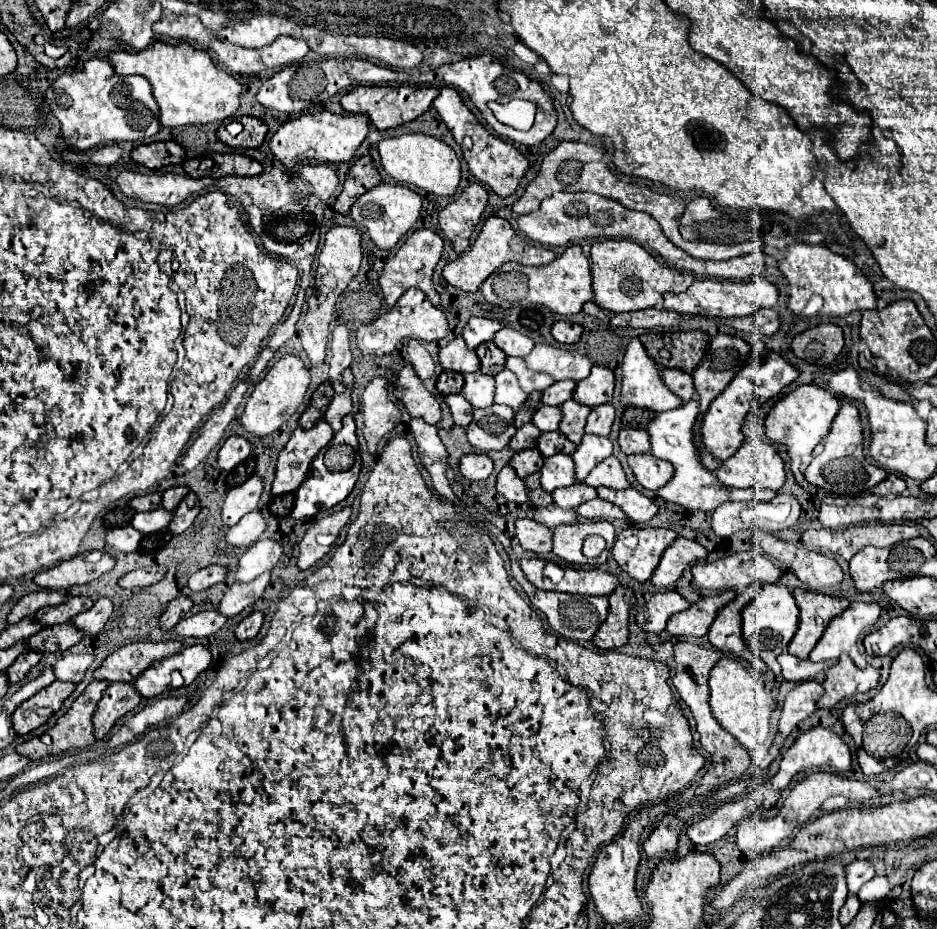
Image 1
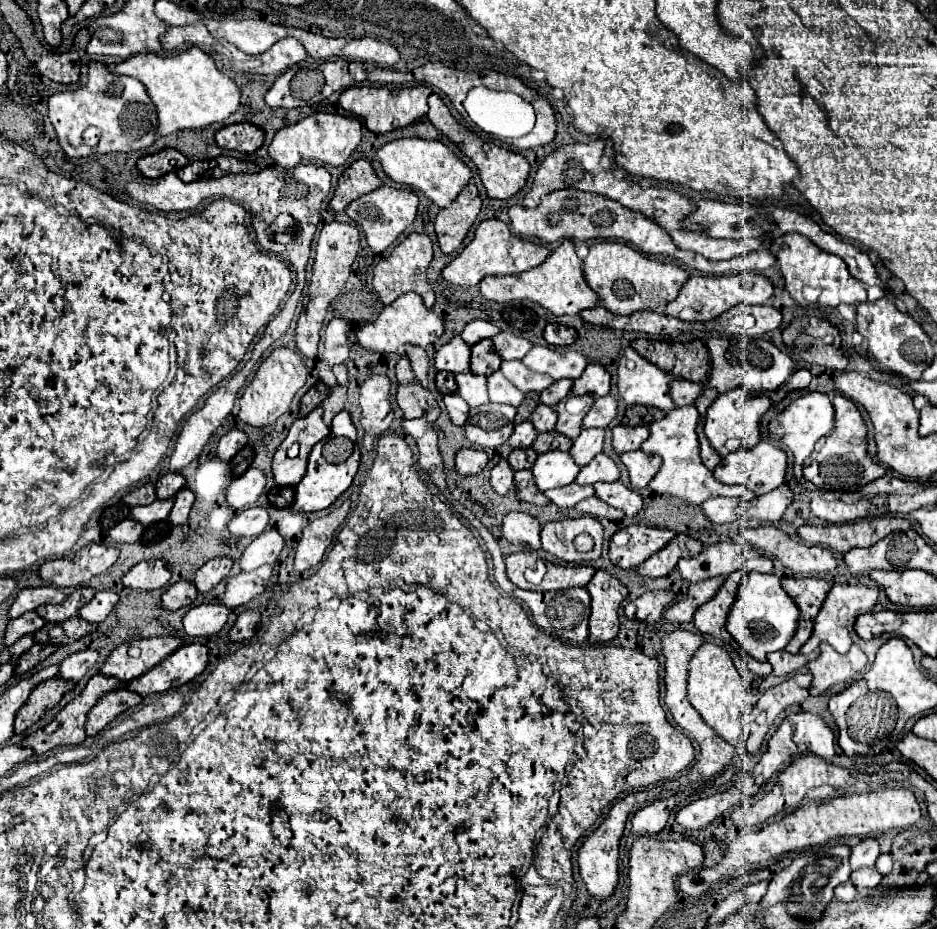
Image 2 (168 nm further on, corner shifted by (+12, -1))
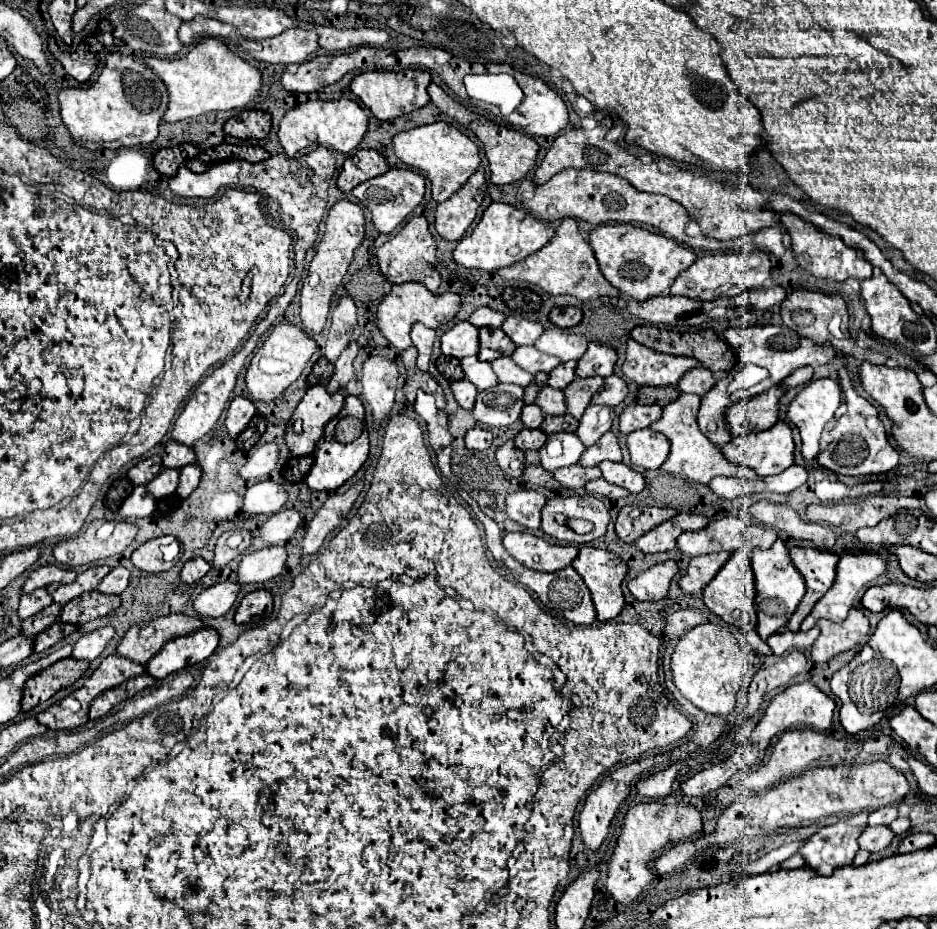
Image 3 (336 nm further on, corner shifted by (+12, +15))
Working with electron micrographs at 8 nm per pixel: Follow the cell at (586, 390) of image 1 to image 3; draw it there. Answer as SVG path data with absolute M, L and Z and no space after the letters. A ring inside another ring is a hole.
M590 342L586 354L578 360L576 376L588 378L588 376L612 376L612 368L616 364L616 350L610 346L602 346L596 342Z

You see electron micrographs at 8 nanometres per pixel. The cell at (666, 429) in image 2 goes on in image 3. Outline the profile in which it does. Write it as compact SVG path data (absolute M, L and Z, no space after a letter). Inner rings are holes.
M680 394L676 398L676 402L664 406L662 410L662 418L656 420L650 428L656 430L656 432L662 432L668 440L670 440L670 454L666 458L666 462L660 466L662 472L668 472L668 474L676 474L676 476L684 476L692 482L698 482L698 484L708 484L712 478L716 476L740 476L740 478L746 478L746 480L756 480L756 472L748 466L738 466L738 464L732 464L724 458L724 454L720 452L718 446L714 446L698 428L698 422L696 422L696 412L698 412L698 406L700 406L700 396L696 394Z

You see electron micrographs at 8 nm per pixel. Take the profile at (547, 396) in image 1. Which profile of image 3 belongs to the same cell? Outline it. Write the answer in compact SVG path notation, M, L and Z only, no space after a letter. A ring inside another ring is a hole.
M574 360L564 362L564 364L558 364L558 366L548 374L548 386L564 390L564 388L574 380L574 370L576 370L576 362L574 362Z

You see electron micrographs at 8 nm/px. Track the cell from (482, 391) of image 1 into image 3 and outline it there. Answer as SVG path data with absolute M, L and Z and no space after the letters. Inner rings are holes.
M468 356L460 360L460 366L464 370L464 376L478 388L478 390L488 390L498 384L496 374L490 368L490 362L478 360L478 356Z

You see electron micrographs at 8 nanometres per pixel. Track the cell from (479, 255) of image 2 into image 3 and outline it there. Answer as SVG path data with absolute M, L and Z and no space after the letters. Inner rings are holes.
M492 202L484 210L484 214L482 214L480 222L476 224L476 228L472 230L472 234L460 240L460 244L456 246L452 256L454 256L454 262L464 268L498 270L498 268L520 262L526 256L538 252L540 248L544 248L548 244L548 240L552 236L554 236L554 230L548 224L536 220L534 216L530 216L510 204Z

